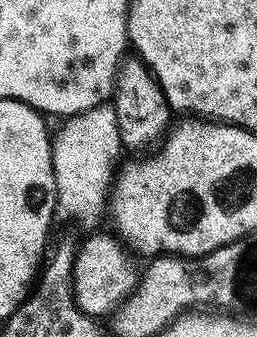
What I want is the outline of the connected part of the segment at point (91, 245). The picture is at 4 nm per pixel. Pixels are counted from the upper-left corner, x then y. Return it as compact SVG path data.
M113 232L94 233L84 238L74 255L74 298L80 311L95 319L113 314L140 284L140 269L134 266L134 260L135 254Z

